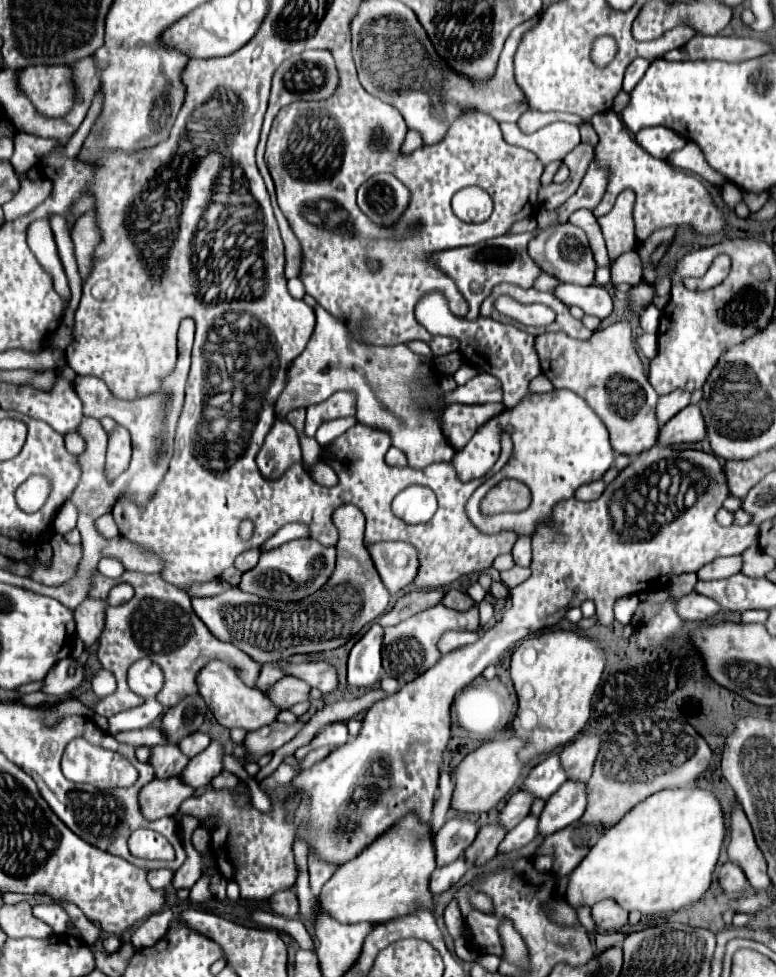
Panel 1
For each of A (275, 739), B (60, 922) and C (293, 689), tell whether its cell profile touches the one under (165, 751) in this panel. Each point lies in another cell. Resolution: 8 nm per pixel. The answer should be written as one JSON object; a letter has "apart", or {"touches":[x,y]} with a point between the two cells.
{"A":"apart","B":"apart","C":"apart"}

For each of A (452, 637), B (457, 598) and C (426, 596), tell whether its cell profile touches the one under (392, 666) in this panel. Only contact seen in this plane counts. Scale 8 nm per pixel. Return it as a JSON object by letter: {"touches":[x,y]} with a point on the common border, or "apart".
{"A":{"touches":[450,630]},"B":{"touches":[456,610]},"C":{"touches":[413,615]}}

